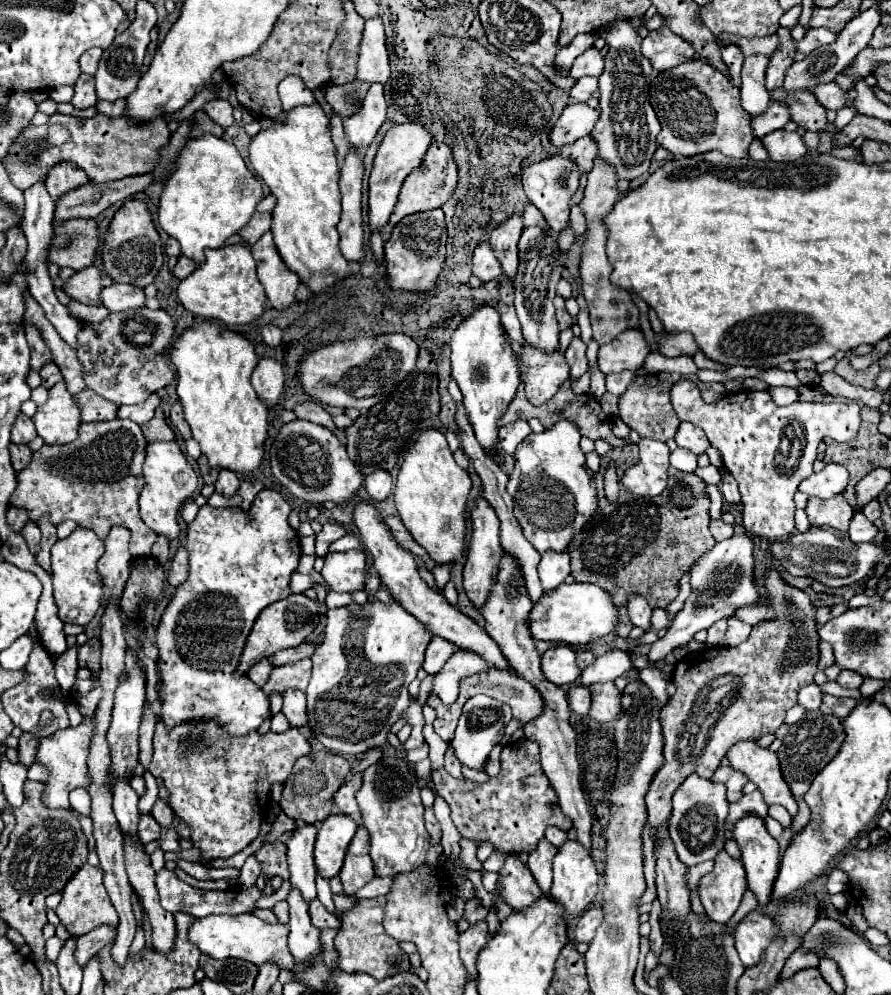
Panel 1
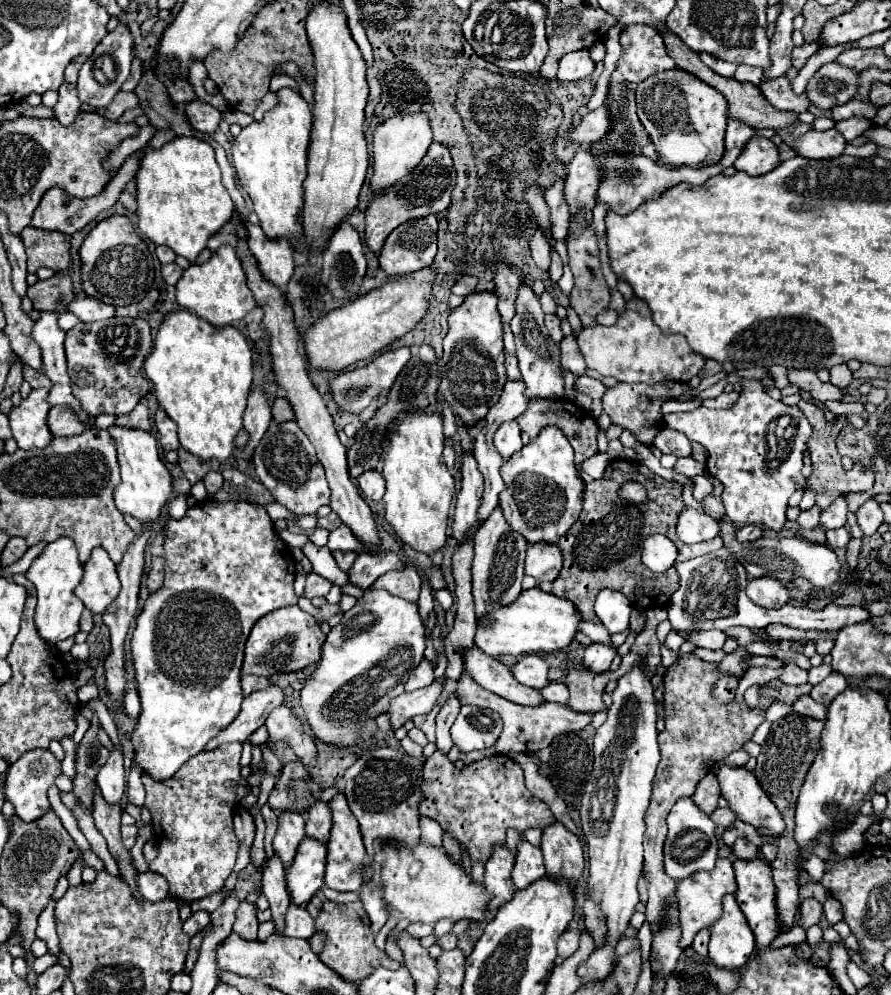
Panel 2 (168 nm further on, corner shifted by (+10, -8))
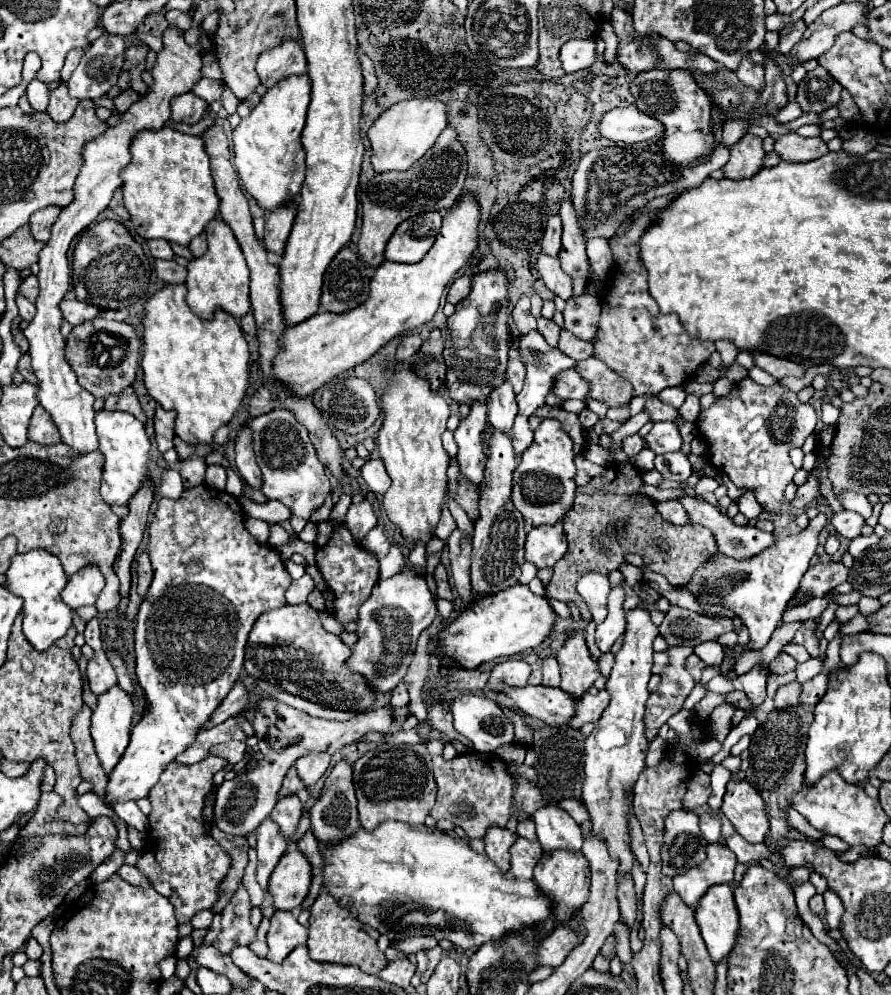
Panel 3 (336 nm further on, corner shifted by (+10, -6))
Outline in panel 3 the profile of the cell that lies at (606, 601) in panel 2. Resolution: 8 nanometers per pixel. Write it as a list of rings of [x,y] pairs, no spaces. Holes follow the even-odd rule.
[[[589,572],[589,574],[581,576],[577,582],[577,592],[587,602],[589,610],[593,614],[593,622],[597,622],[597,624],[601,624],[605,620],[609,590],[611,590],[611,584],[605,574]]]

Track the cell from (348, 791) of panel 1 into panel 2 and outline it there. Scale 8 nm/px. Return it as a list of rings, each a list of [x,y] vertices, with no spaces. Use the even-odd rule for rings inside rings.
[[[317,802],[307,812],[307,826],[305,836],[315,838],[319,842],[325,842],[329,836],[329,824],[331,824],[331,812],[327,802]]]

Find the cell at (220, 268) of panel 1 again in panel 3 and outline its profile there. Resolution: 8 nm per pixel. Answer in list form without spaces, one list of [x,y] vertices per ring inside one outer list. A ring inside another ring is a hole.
[[[211,220],[205,230],[207,230],[209,250],[201,258],[195,258],[193,262],[189,262],[189,266],[187,266],[187,280],[185,280],[187,296],[185,296],[185,300],[187,300],[189,308],[193,310],[193,314],[197,314],[203,320],[211,320],[217,310],[223,310],[239,320],[251,310],[249,268],[245,264],[243,252],[225,222]]]

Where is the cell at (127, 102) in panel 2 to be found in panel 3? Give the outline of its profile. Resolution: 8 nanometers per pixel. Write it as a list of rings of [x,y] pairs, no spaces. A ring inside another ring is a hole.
[[[125,90],[125,92],[121,92],[117,98],[113,98],[113,104],[115,104],[115,108],[117,108],[117,112],[119,114],[123,114],[125,110],[129,110],[129,106],[133,104],[133,102],[137,102],[139,100],[139,94],[135,92],[135,90]]]

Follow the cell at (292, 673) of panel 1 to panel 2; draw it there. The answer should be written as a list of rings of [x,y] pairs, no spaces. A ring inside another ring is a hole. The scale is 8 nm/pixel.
[[[269,686],[265,690],[253,692],[243,700],[241,712],[237,714],[237,718],[227,728],[223,728],[213,740],[209,740],[205,750],[215,750],[225,742],[245,742],[259,726],[265,724],[267,716],[277,706],[281,706],[283,698],[285,694],[277,686]]]

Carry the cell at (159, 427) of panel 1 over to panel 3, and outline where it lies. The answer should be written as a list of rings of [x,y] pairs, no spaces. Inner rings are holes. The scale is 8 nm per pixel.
[[[133,392],[121,394],[121,398],[117,396],[109,396],[109,400],[105,400],[105,408],[107,410],[121,410],[121,412],[129,412],[135,418],[139,418],[141,422],[145,422],[145,412],[137,400],[137,396]]]

